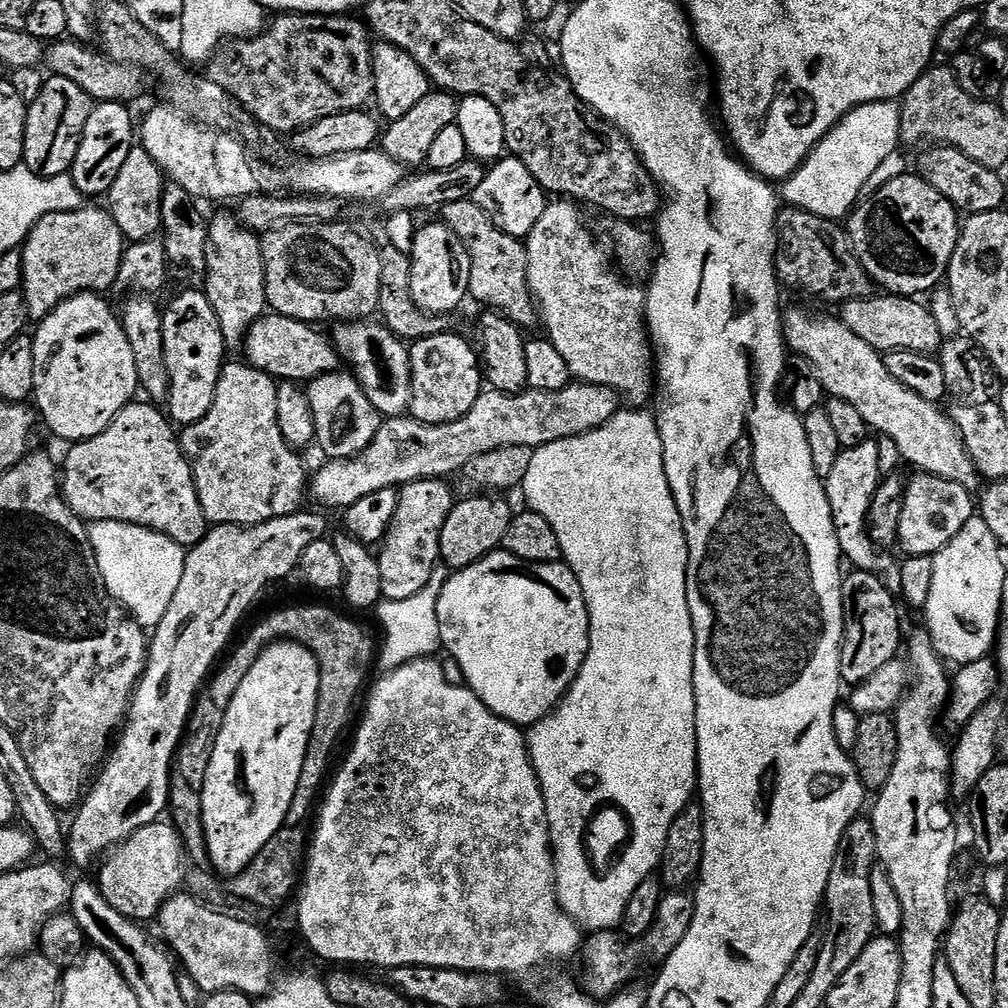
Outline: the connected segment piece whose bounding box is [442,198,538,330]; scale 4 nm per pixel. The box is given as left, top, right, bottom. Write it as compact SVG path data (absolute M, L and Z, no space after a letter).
M459 200L445 204L442 209L442 222L468 248L470 254L470 286L471 299L480 304L488 304L491 311L500 313L521 329L538 320L538 309L528 290L528 250L523 239L506 234L482 214L482 210L474 201Z

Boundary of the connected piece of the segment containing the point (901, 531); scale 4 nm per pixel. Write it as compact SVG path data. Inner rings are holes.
M920 472L907 481L904 490L902 522L898 522L898 548L904 556L933 557L952 541L966 522L970 522L973 514L974 496L969 489L958 486L958 482Z

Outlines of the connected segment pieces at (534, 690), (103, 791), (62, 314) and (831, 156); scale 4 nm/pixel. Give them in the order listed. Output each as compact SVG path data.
M497 550L483 556L478 562L470 566L453 571L449 575L447 582L442 586L440 596L436 600L438 610L438 626L440 627L440 642L443 651L448 651L447 655L458 662L458 666L464 675L464 684L471 688L473 694L477 696L486 707L496 716L517 726L531 726L544 719L561 700L564 699L576 675L580 673L582 662L588 653L590 646L590 618L588 617L588 607L582 594L582 586L578 578L563 562L553 562L551 564L529 564L527 560L519 560L514 554L503 550Z
M301 510L261 524L217 524L209 527L206 535L187 549L182 582L178 582L178 590L174 590L174 598L170 598L170 607L166 609L166 614L162 614L162 622L158 622L158 626L151 633L148 665L132 693L126 723L110 755L103 761L94 783L87 789L82 803L75 809L77 812L72 820L72 832L70 828L66 837L67 855L78 867L88 868L92 863L95 865L96 856L103 857L116 845L130 838L130 834L134 834L142 826L157 823L163 817L160 815L165 815L170 782L174 775L176 750L184 737L188 716L192 713L201 691L200 683L205 679L204 684L209 679L213 671L212 663L227 646L232 631L239 626L240 619L248 612L248 607L263 594L264 587L275 580L284 580L292 571L297 571L305 550L328 535L326 517L319 516L316 512Z
M82 292L63 300L45 320L39 321L37 328L40 329L34 332L34 408L42 424L58 439L67 442L89 440L102 434L112 419L133 403L135 396L132 395L140 388L134 354L130 351L130 342L126 342L120 317L104 299L100 294Z
M879 100L858 106L853 112L847 112L812 147L800 169L783 181L783 203L827 220L843 221L843 216L859 202L864 187L875 178L876 171L891 158L892 151L900 147L899 103Z

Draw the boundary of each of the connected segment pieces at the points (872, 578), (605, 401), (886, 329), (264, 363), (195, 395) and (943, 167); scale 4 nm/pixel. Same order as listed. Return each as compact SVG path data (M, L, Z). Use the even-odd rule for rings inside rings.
M849 571L844 578L842 598L844 599L844 640L840 643L840 679L845 685L855 686L870 678L870 674L874 674L875 671L882 670L886 662L897 659L899 652L896 651L899 648L901 651L902 648L900 612L896 609L897 597L893 589L889 588L875 572Z
M573 382L562 390L547 392L537 388L523 392L497 392L495 390L481 391L480 397L454 422L445 424L423 424L409 418L407 415L393 416L385 419L380 425L374 440L362 450L362 454L351 456L349 460L328 460L316 472L316 477L310 480L310 496L328 508L343 510L354 506L358 498L366 494L375 494L377 490L387 488L399 489L415 480L434 480L449 478L459 473L470 461L482 454L490 454L490 450L498 450L506 446L522 446L533 450L546 446L550 442L558 442L562 438L574 438L595 428L601 428L610 418L621 411L621 397L612 388L597 384L581 384Z
M873 294L847 300L839 305L838 318L866 346L876 349L881 354L890 352L917 352L923 356L936 354L946 337L938 330L938 322L934 322L934 314L927 303L910 296L895 294Z
M265 314L259 316L256 321L250 326L250 330L244 335L244 343L242 352L245 352L247 363L252 367L262 370L280 382L307 382L324 376L327 372L337 371L341 367L342 357L336 351L335 344L327 335L323 336L319 332L319 327L313 326L311 323L295 320L294 318L286 318L275 314Z
M203 291L174 297L163 313L166 370L170 376L166 415L173 425L187 426L206 418L210 406L214 406L218 378L226 363L224 335L222 326L218 326L218 314L214 314L214 306Z
M936 144L924 150L920 156L919 176L930 182L930 186L934 186L934 190L938 190L938 194L942 194L942 198L950 201L961 213L999 212L1005 207L1004 180L997 169L974 162L974 158L948 144Z

